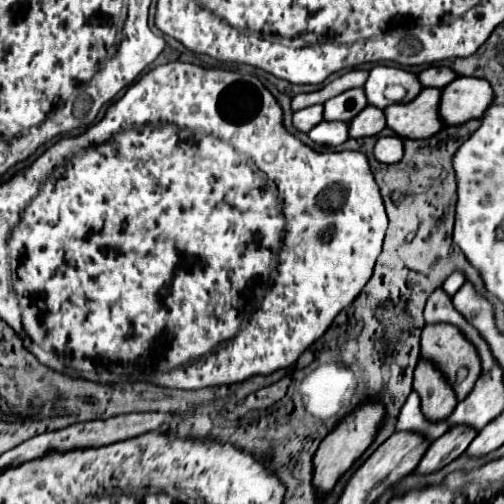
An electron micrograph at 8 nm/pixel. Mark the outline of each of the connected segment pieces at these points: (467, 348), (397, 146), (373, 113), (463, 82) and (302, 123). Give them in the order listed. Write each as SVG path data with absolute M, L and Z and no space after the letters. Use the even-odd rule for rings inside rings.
M426 324L422 330L422 356L430 358L438 368L446 374L450 380L450 386L454 388L458 400L464 400L468 392L474 388L478 376L480 376L480 356L462 336L460 328L454 328L452 324ZM460 366L468 368L468 378L464 382L456 382L456 372Z
M400 136L380 138L380 140L376 142L374 156L376 156L376 160L380 160L380 162L384 162L384 164L400 162L402 156L404 156L404 144L402 144L402 138L400 138Z
M366 106L364 112L360 112L350 122L350 138L364 138L364 136L376 136L386 128L386 116L384 110Z
M460 76L456 78L452 84L448 84L442 90L442 100L440 100L440 116L446 124L454 126L454 124L464 124L472 118L482 118L486 114L486 110L490 108L490 104L494 102L494 90L490 88L490 84L486 84L486 80L482 78L468 78L468 76Z
M316 104L316 106L310 106L310 108L294 112L294 126L296 126L296 130L310 132L310 128L314 128L316 124L320 124L324 120L322 110L324 110L322 104Z

